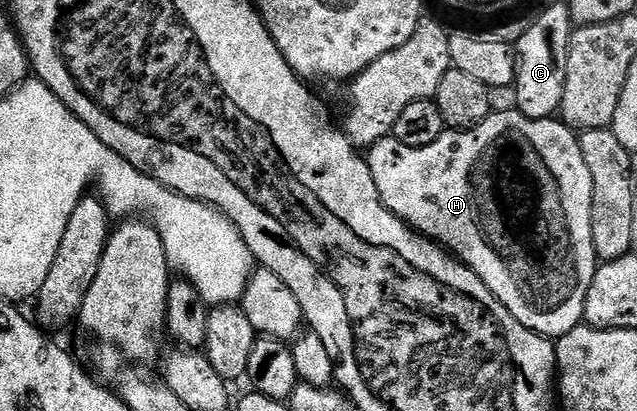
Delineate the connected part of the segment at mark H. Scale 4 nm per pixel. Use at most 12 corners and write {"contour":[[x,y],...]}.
{"contour":[[493,111],[366,153],[385,207],[530,331],[584,319],[592,180]]}

